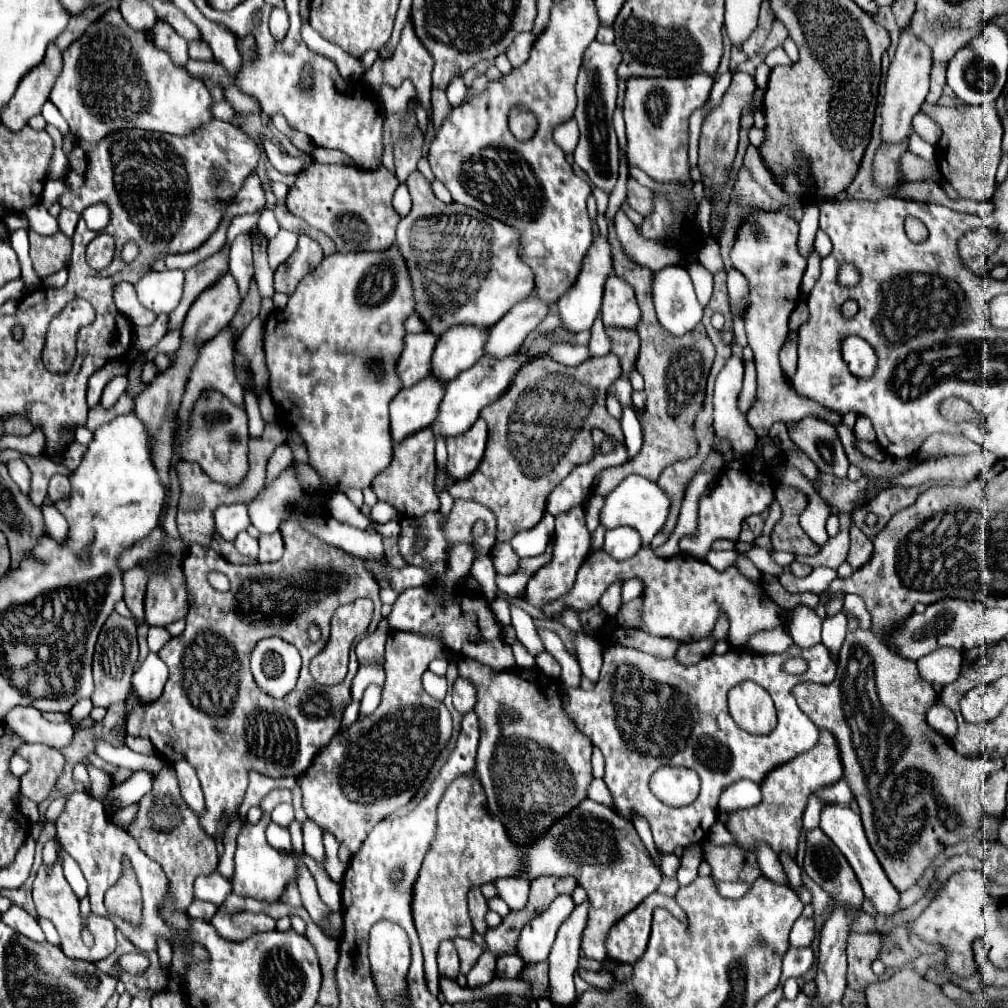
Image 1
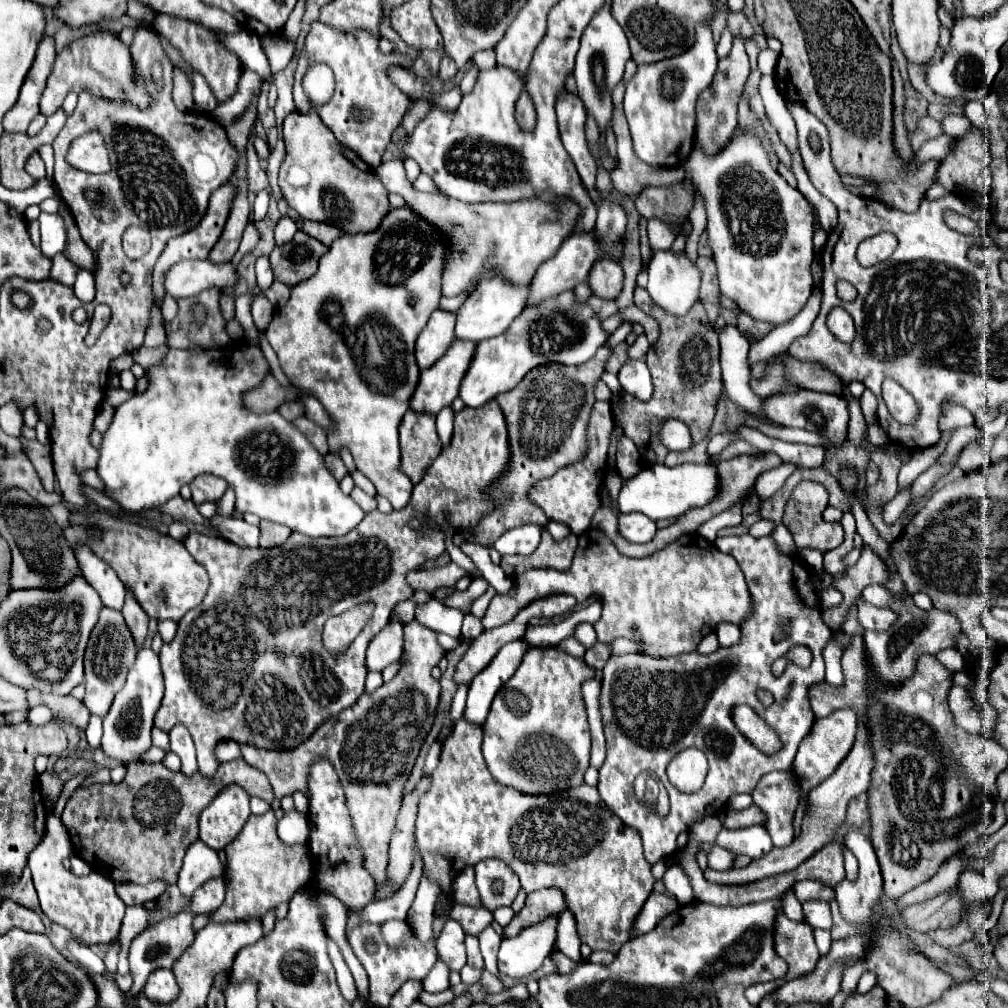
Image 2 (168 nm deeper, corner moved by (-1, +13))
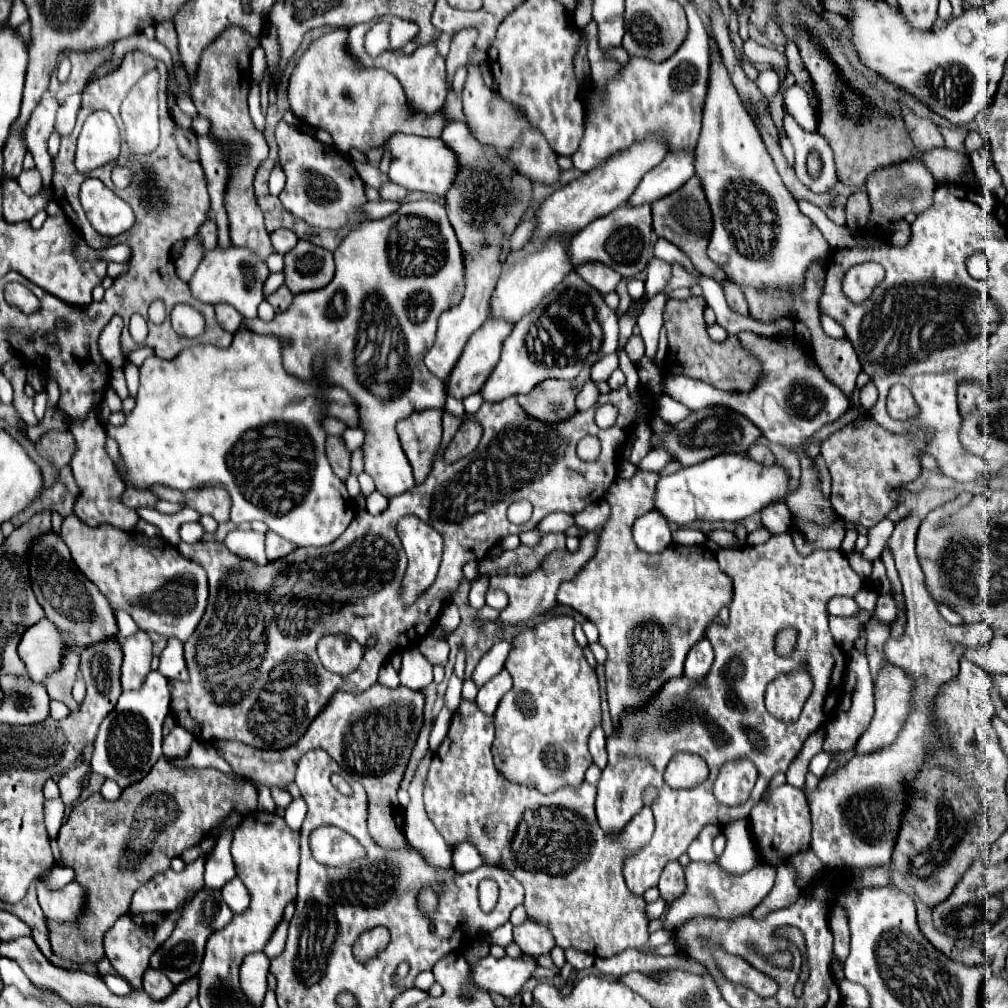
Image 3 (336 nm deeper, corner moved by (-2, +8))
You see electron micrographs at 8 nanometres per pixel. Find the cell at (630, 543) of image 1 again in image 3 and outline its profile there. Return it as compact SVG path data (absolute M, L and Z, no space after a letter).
M648 511L634 521L632 537L638 549L644 553L660 553L672 543L668 521L656 511Z

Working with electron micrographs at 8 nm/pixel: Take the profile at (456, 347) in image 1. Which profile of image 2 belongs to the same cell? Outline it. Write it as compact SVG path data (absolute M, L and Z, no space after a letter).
M493 276L493 278L481 280L481 284L475 288L475 292L469 296L469 300L457 310L455 336L461 340L481 342L485 338L503 334L511 326L511 322L523 312L527 298L529 298L529 284L513 286L503 276Z

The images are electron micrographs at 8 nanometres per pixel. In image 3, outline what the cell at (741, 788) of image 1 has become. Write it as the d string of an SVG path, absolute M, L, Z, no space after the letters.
M820 751L820 753L810 761L808 771L810 771L812 775L816 775L818 779L822 779L822 777L824 777L824 771L826 771L826 767L828 767L830 761L832 761L832 755L826 753L826 751Z

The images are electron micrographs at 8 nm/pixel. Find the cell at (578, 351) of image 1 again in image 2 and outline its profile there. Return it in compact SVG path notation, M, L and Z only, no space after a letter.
M624 323L622 324L611 336L607 341L608 346L615 346L623 341L626 340L627 336L632 332L632 328L629 324Z

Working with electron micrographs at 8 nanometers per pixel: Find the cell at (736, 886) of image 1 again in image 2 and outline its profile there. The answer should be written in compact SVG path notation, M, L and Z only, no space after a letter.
M679 866L667 868L667 872L663 876L663 884L665 884L665 890L669 894L673 894L677 900L681 900L681 902L693 900L693 890L689 886L689 878L685 876L685 872Z

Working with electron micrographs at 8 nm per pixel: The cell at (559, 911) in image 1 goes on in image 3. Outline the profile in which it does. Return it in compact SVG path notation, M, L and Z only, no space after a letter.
M522 953L516 959L508 955L502 959L488 955L472 967L472 979L478 987L486 987L488 991L496 991L512 999L522 991L524 983L532 977L536 967L536 957L526 957L526 953Z

